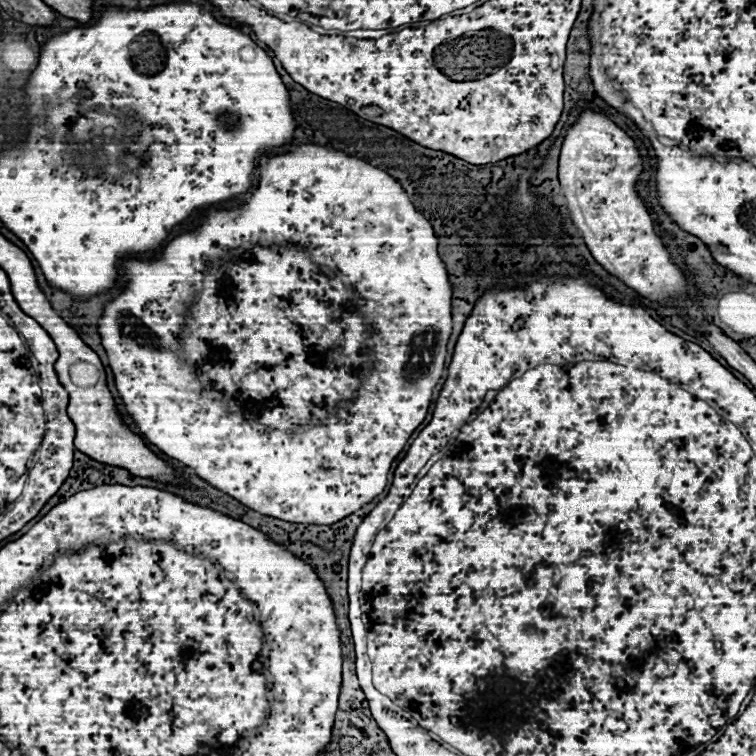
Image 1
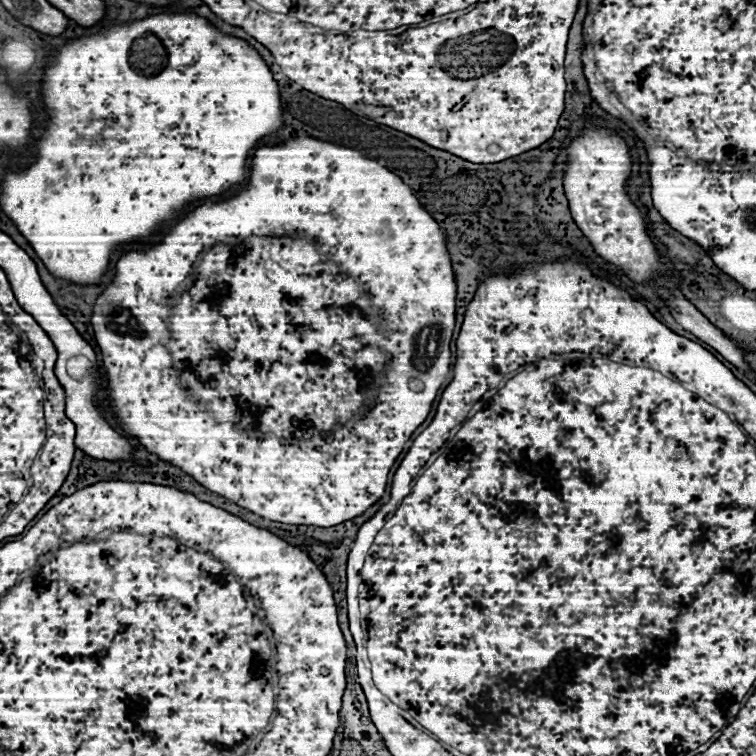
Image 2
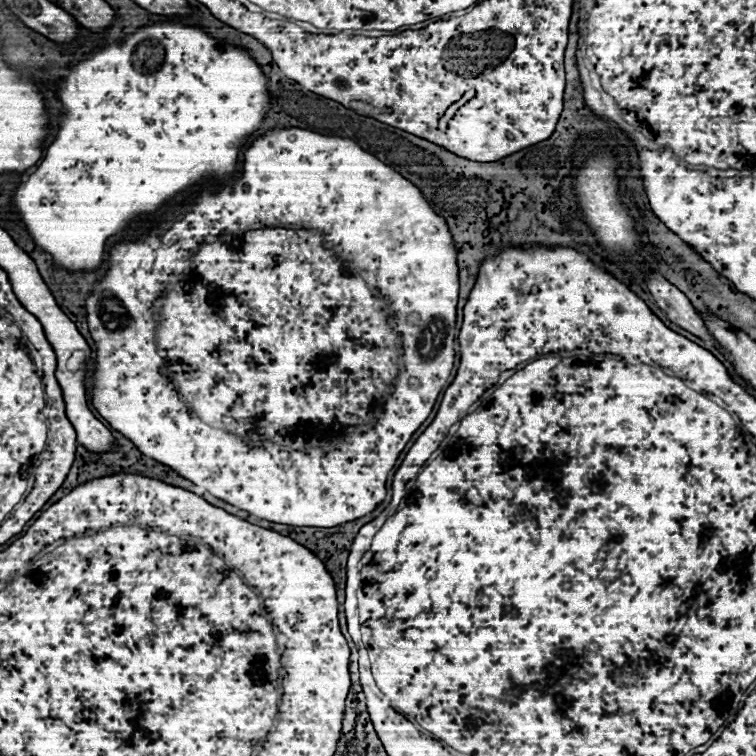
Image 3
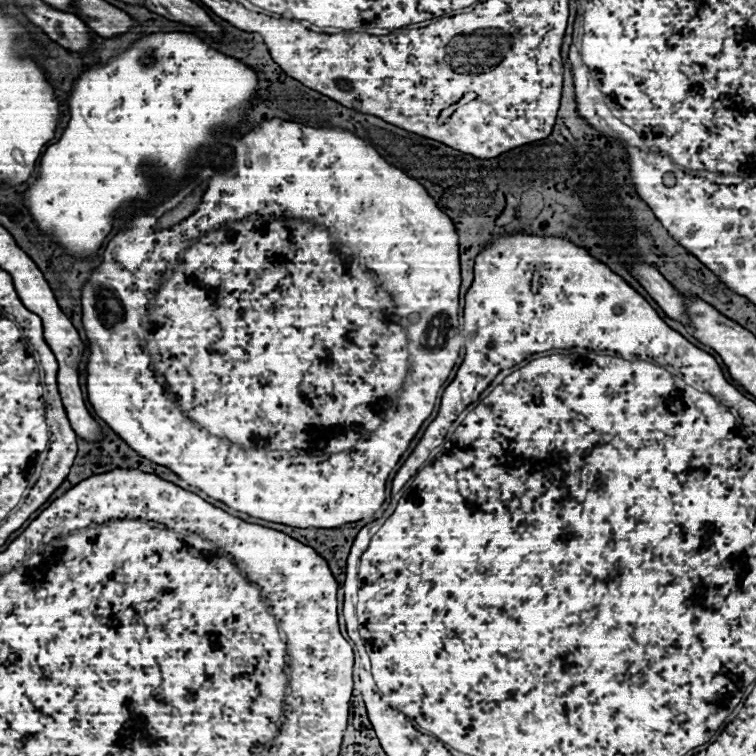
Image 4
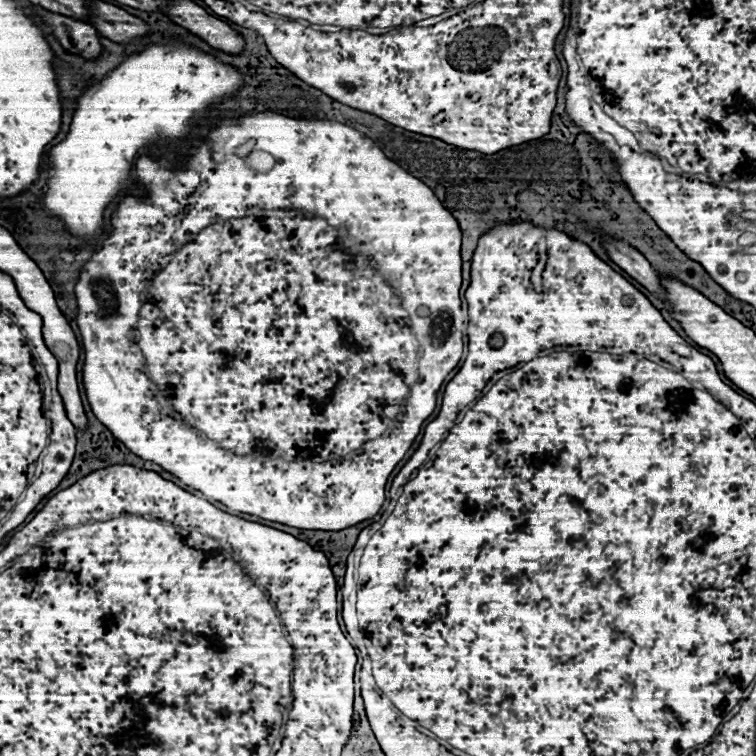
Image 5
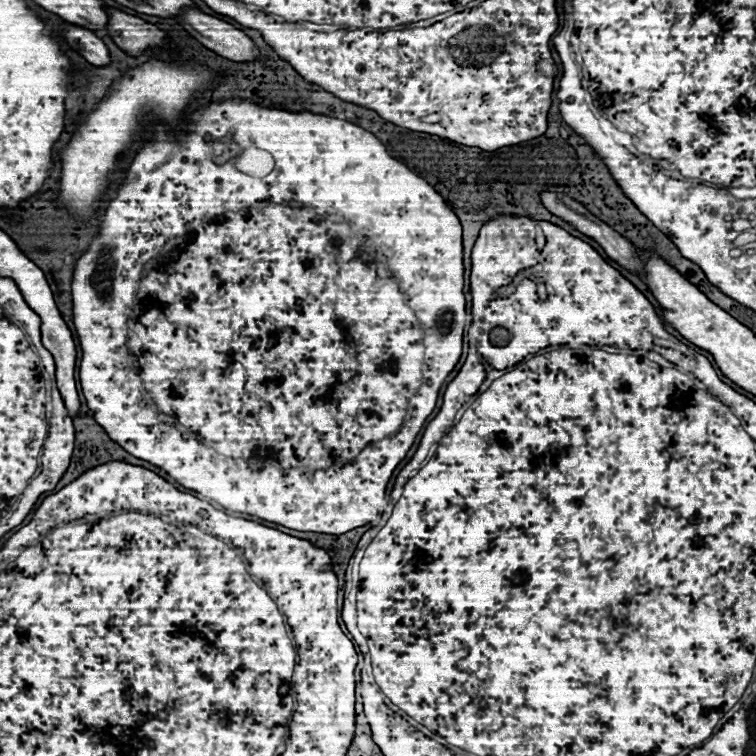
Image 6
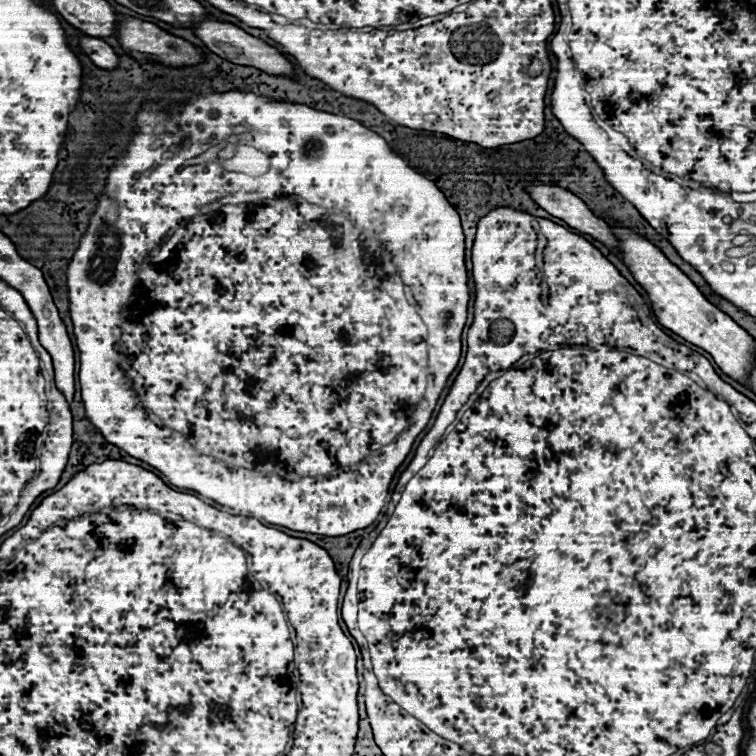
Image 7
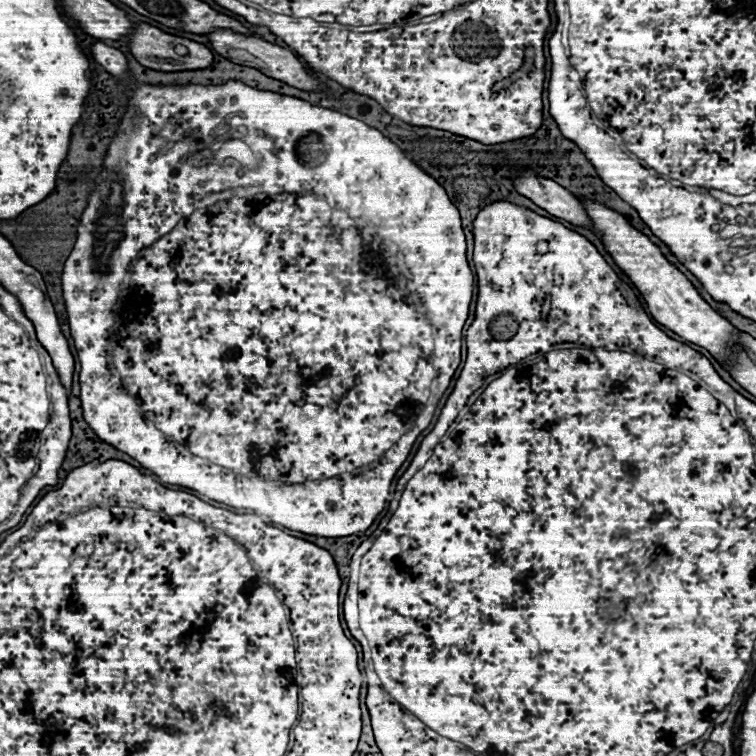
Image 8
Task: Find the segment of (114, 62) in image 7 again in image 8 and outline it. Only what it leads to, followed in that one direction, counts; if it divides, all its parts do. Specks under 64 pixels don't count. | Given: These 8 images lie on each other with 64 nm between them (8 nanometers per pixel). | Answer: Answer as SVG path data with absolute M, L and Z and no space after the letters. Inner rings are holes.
M96 42L92 46L92 54L96 62L106 68L106 72L110 72L116 80L130 86L134 92L128 96L128 106L124 110L124 116L118 122L112 142L108 144L102 170L98 174L100 182L90 192L88 204L78 222L78 236L76 236L74 250L64 262L64 270L62 270L62 298L66 304L74 348L80 360L80 402L82 402L82 416L86 424L94 430L94 434L100 440L104 440L106 444L118 448L120 452L140 462L140 466L148 470L144 474L156 476L160 482L186 486L212 500L238 508L240 512L258 514L266 522L276 522L284 528L310 534L310 536L324 536L324 538L342 538L342 536L352 536L352 534L368 530L372 522L376 520L376 516L391 500L390 486L398 468L408 458L418 434L428 428L426 424L428 420L432 420L438 400L446 392L458 364L461 363L462 326L468 318L474 276L466 262L466 238L462 232L458 208L450 202L444 188L440 188L440 184L432 180L432 176L428 176L410 158L406 158L406 154L392 140L388 140L382 132L378 132L376 128L370 128L362 120L340 114L336 110L312 106L310 102L294 98L294 96L284 96L270 90L256 90L256 88L246 86L240 80L228 80L226 84L220 84L220 86L144 84L138 80L128 80L130 68L128 68L126 56L120 50L110 48L102 42ZM228 120L230 120L230 126L244 124L246 134L256 132L256 148L260 148L258 156L262 160L262 166L256 168L254 175L245 173L239 176L239 169L229 166L221 179L216 180L215 164L202 166L202 168L192 166L190 160L196 154L200 154L200 150L192 152L190 158L184 158L184 156L180 158L180 152L184 150L180 150L180 144L178 144L176 148L172 148L172 154L168 154L166 150L168 144L184 138L188 130L204 130L204 126L208 124L208 132L210 132ZM254 186L258 192L272 194L272 196L266 196L264 200L250 200L250 198L238 198L238 196L230 200L222 200L226 206L226 230L198 230L198 228L192 230L188 216L194 211L193 204L196 201L211 193L236 187ZM392 243L398 244L400 250L406 252L404 254L406 264L404 264L402 254L392 246ZM274 478L284 482L284 488L280 488L280 484L264 484L266 480L274 480Z

